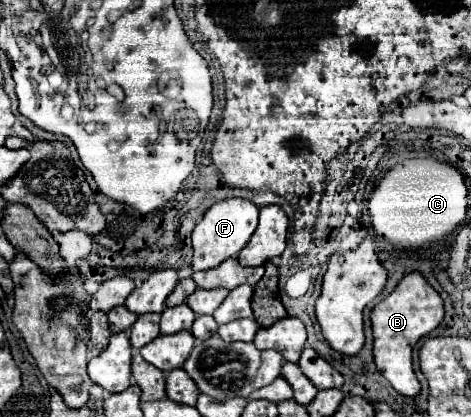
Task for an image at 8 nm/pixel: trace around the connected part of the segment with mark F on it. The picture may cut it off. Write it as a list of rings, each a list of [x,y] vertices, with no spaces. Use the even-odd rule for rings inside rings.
[[[235,197],[235,199],[223,199],[213,203],[205,211],[203,219],[197,223],[191,235],[193,237],[193,271],[213,269],[225,259],[237,257],[237,253],[247,245],[253,231],[257,229],[257,217],[259,217],[259,209],[247,199]]]

